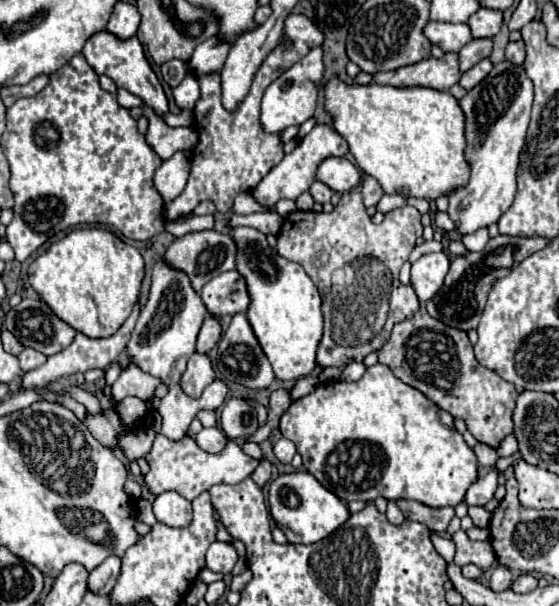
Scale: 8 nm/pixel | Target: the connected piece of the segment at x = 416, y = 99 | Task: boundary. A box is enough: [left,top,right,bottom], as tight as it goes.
[326,79,470,201]

